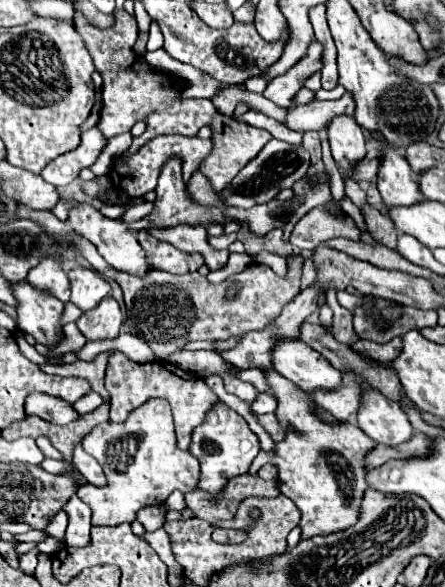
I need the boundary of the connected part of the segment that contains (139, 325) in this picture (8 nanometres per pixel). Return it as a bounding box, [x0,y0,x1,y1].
[21,205,305,359]

